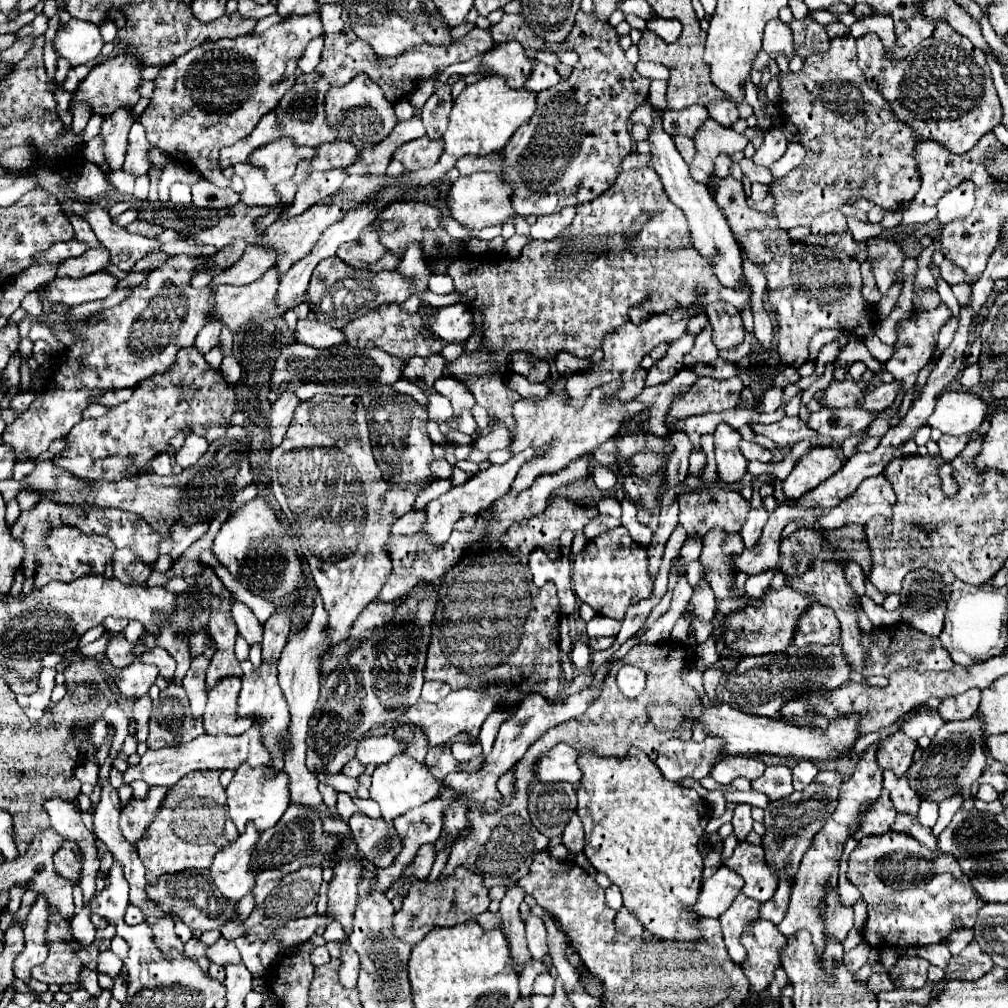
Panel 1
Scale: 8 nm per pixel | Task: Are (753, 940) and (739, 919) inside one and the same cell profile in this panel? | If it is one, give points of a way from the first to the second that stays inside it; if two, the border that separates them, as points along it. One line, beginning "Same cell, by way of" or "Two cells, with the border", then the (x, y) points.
Two cells, with the border (743, 967), (747, 959), (747, 953), (741, 940), (744, 933), (749, 930), (749, 926), (752, 926), (759, 918)

